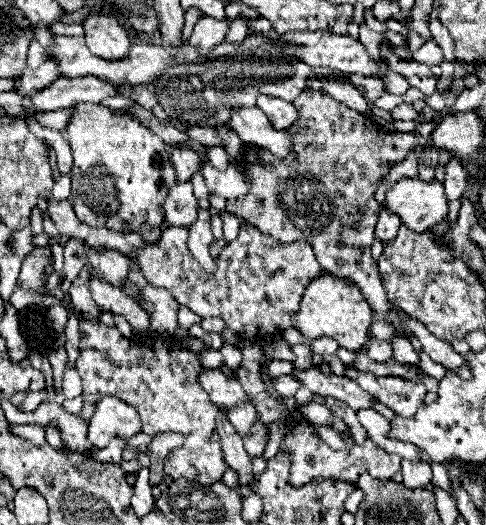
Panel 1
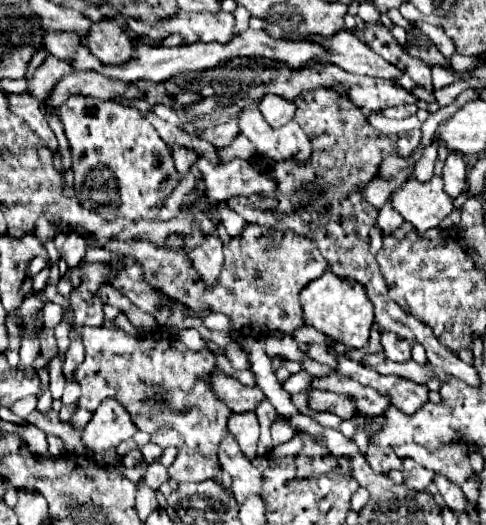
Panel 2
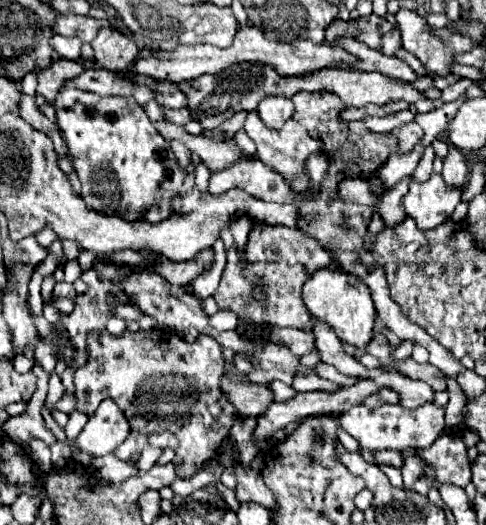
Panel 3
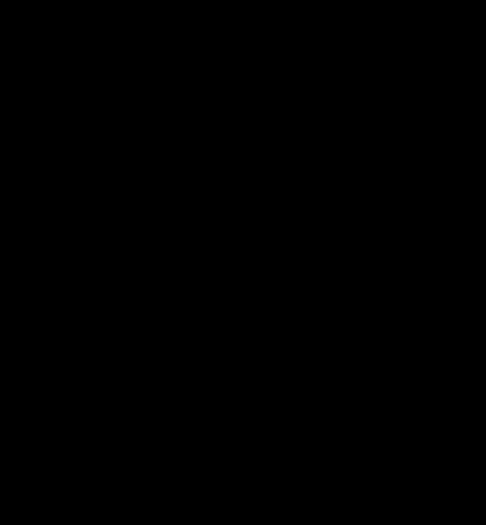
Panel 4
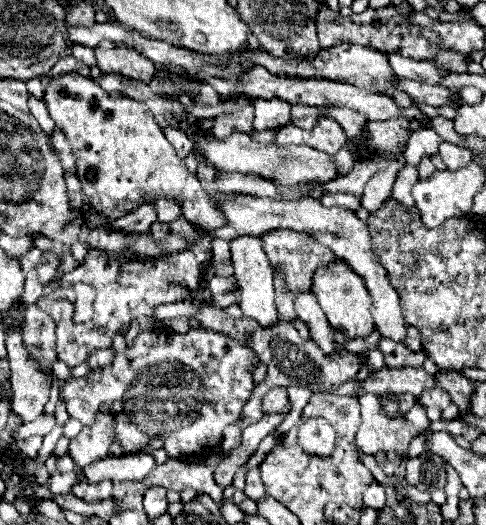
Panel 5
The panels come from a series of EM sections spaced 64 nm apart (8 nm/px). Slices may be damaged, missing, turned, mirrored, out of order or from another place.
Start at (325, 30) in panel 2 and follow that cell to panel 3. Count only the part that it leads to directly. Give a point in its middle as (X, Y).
(283, 12)

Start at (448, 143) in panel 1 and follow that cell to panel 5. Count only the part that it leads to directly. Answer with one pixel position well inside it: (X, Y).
(483, 120)

